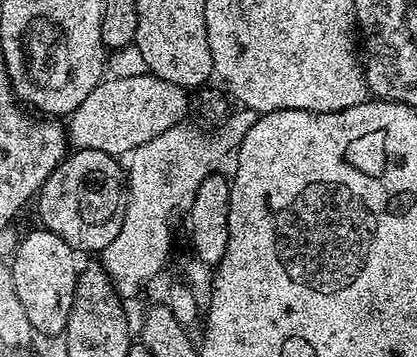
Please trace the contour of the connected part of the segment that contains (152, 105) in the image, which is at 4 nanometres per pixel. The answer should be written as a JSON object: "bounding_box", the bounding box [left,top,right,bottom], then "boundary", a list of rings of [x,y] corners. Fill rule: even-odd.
{"bounding_box":[66,72,189,158],"boundary":[[[150,72],[129,77],[109,76],[69,116],[70,123],[66,125],[69,144],[76,149],[102,151],[123,158],[140,144],[149,143],[168,128],[181,124],[187,118],[184,116],[188,113],[188,97],[189,90],[166,83]]]}

